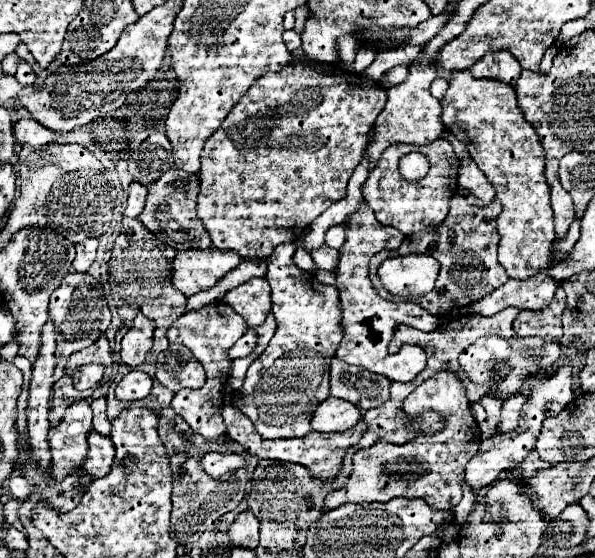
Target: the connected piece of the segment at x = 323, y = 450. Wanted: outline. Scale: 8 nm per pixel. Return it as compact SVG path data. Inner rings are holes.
M225 406L223 410L223 420L227 424L227 434L229 438L237 440L249 454L257 456L257 458L273 458L273 460L285 460L285 462L297 462L297 464L303 464L311 470L311 474L315 478L321 478L321 480L329 480L329 478L335 478L339 474L339 466L341 466L341 460L343 460L343 454L345 454L345 448L353 446L359 442L363 430L365 430L365 424L363 422L357 422L353 428L345 430L345 432L329 432L329 434L321 434L321 432L309 432L307 436L303 438L289 438L289 440L265 440L263 436L259 436L251 424L251 420L239 412L235 406Z

